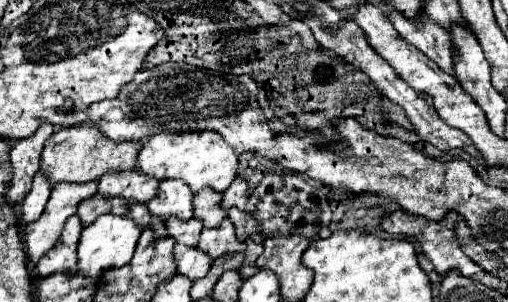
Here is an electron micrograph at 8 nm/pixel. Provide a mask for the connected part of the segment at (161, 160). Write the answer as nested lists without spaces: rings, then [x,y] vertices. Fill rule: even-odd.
[[[162,132],[144,144],[138,154],[138,166],[144,174],[158,176],[160,180],[180,178],[192,188],[192,192],[198,192],[204,186],[224,192],[238,176],[238,152],[228,146],[218,132]]]

